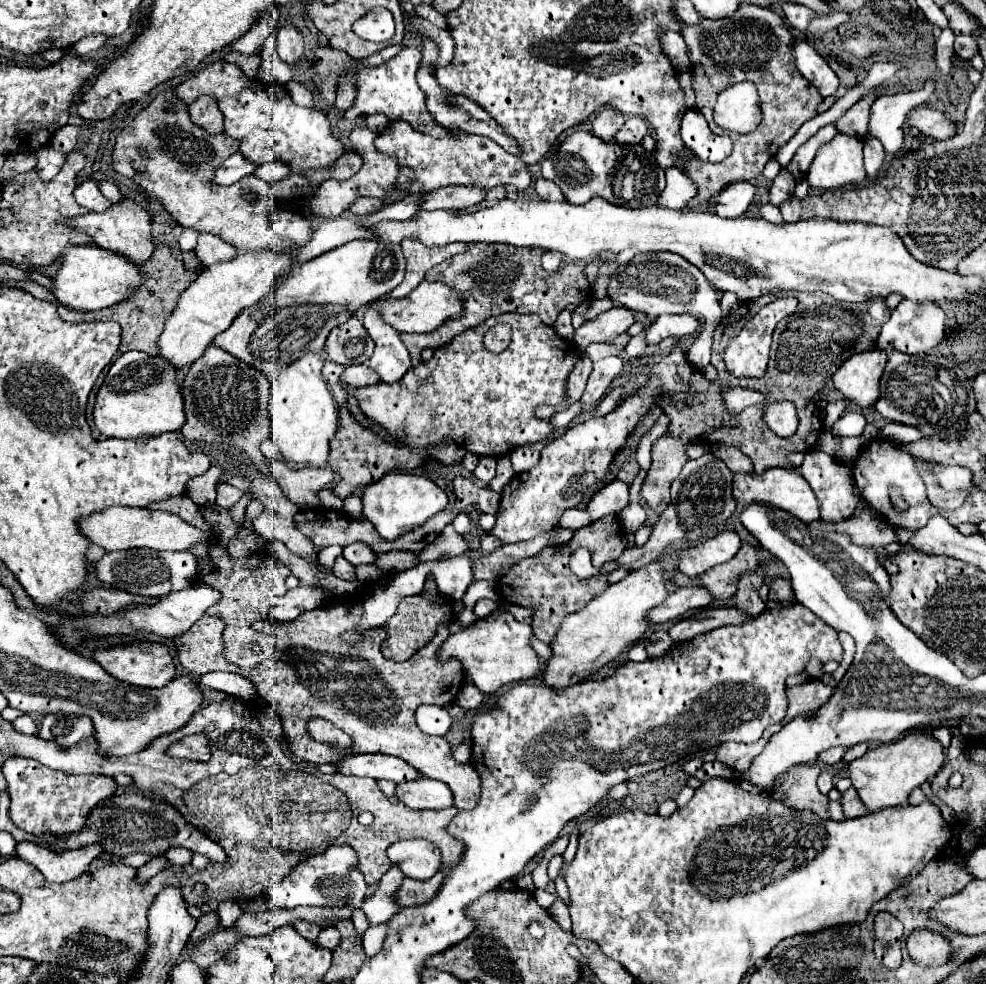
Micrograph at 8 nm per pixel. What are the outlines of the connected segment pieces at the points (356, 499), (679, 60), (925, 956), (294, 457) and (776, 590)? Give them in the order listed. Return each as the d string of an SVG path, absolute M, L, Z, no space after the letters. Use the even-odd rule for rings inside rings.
M353 493L353 495L349 495L345 501L343 501L343 511L347 511L347 513L361 513L361 497L357 495L357 493Z
M663 29L663 53L667 53L667 57L671 57L671 65L675 65L679 71L693 69L693 63L689 61L687 47L685 47L681 33Z
M913 931L907 939L907 951L909 955L919 963L927 967L937 967L949 961L949 941L931 931Z
M325 351L303 355L281 371L277 387L271 389L271 439L277 445L283 463L297 463L301 467L327 467L329 441L337 431L337 405L327 381L321 375L325 359Z
M775 577L773 583L771 583L771 591L769 591L769 599L771 601L791 601L793 599L793 593L791 593L791 583L783 577Z

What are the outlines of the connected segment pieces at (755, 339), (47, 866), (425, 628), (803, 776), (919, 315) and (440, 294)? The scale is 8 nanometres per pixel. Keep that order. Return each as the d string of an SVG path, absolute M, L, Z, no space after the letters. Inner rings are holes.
M783 297L783 299L777 299L769 305L765 305L753 319L749 319L747 325L743 327L743 331L731 341L731 345L727 347L727 351L723 355L727 371L733 373L735 377L763 377L767 371L767 363L769 363L769 345L771 345L773 329L783 317L793 313L795 307L797 307L795 297Z
M23 841L17 845L17 855L29 861L31 865L35 865L37 869L41 869L41 873L53 883L76 879L79 873L85 873L87 865L101 851L103 846L100 843L77 849L77 851L63 851L63 853L51 851L49 847L29 843L29 841Z
M421 595L405 597L401 601L401 607L397 613L389 619L389 637L383 641L383 655L391 661L407 661L415 651L419 651L423 645L427 645L435 637L435 625L439 625L443 619L451 619L453 609L447 607L437 607L435 603L423 599Z
M797 765L791 767L779 787L771 791L771 799L787 803L787 807L795 811L811 811L821 819L829 817L829 799L819 793L817 777L821 775L819 765Z
M903 299L891 313L889 321L883 325L879 337L877 337L877 347L879 349L891 349L891 351L901 351L901 353L927 353L933 347L941 343L945 335L945 313L939 305L925 303L917 305L913 301Z
M423 281L411 295L403 297L403 299L379 299L373 301L371 305L367 305L367 309L375 309L379 311L379 315L383 317L383 321L387 321L387 325L391 325L397 331L407 331L407 333L427 333L437 329L443 321L457 317L461 311L461 297L455 293L455 289L447 287L445 283L429 283Z

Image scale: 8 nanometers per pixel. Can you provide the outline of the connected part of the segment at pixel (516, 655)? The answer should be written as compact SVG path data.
M495 611L489 617L475 619L469 627L451 633L439 647L439 661L459 659L465 675L483 693L495 693L511 681L531 679L541 673L541 663L529 645L531 625L519 623L509 611Z

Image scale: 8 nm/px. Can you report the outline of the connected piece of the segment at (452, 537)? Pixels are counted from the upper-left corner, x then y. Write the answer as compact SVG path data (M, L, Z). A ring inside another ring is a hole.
M447 525L431 545L419 551L419 561L439 561L439 557L455 557L465 553L467 547L469 543L465 541L465 537L459 537L459 533L455 533L455 529Z

